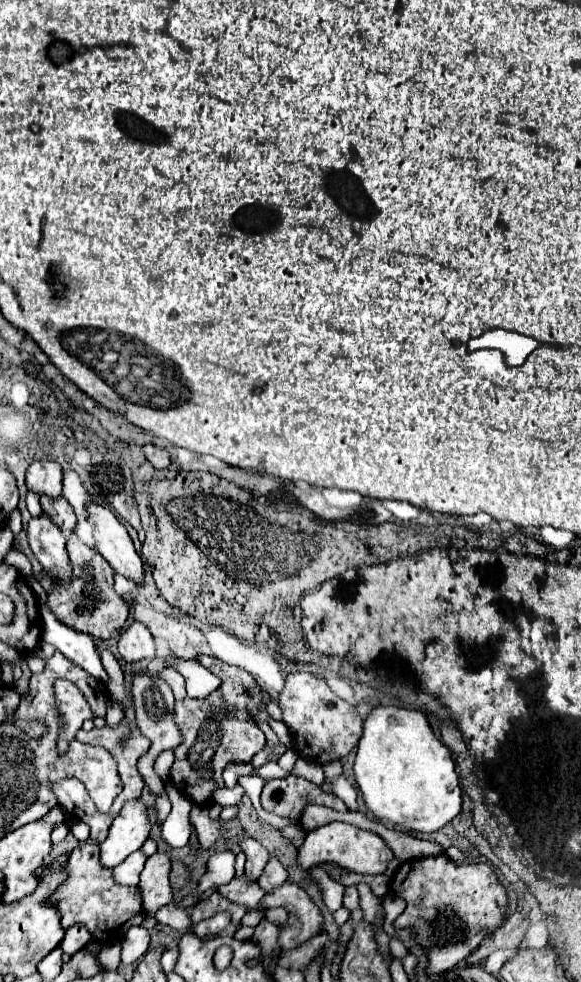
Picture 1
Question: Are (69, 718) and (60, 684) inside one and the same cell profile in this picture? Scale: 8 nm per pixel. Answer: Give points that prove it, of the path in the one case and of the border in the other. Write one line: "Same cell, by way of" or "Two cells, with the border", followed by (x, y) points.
Same cell, by way of (73, 704), (63, 696)

